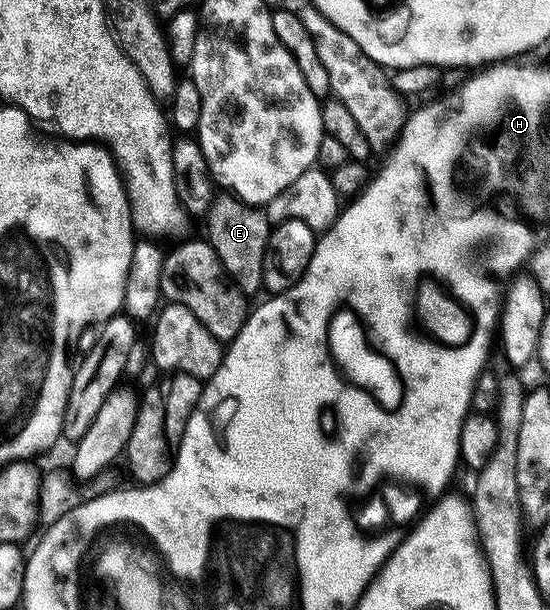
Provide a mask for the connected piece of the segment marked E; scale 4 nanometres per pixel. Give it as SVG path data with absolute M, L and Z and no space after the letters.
M217 193L205 210L203 222L207 242L215 249L225 274L236 283L240 291L245 292L246 296L253 297L256 291L260 292L263 281L263 257L271 230L269 218L264 210L260 206L244 203L232 193Z

